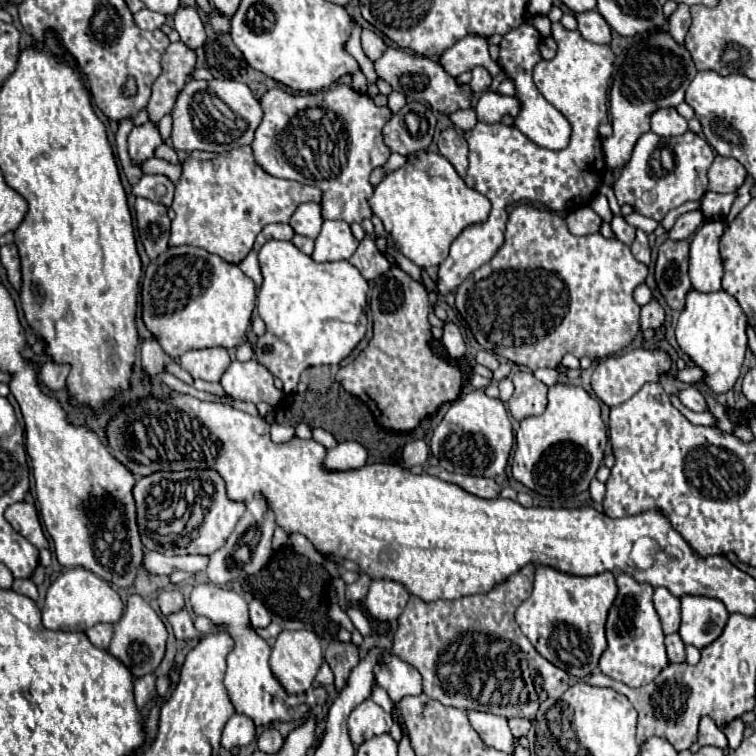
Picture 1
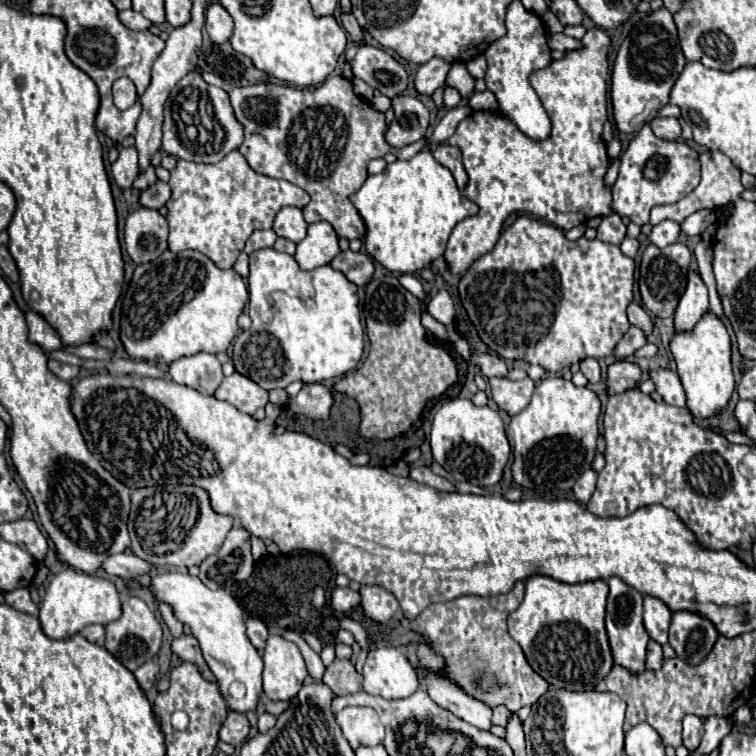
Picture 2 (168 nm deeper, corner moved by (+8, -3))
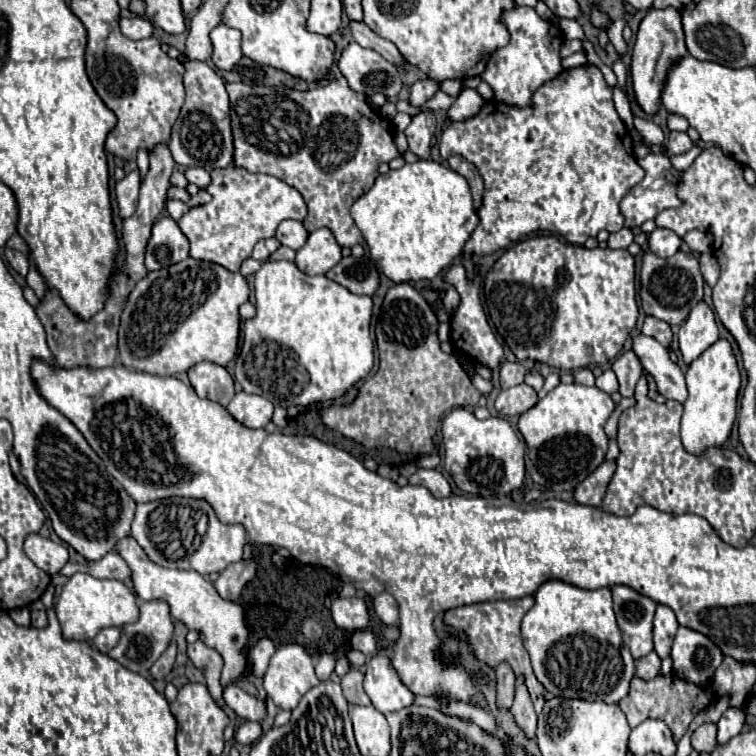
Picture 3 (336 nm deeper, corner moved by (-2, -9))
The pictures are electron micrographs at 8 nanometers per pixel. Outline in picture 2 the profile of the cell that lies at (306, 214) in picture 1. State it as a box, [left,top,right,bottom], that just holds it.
[273,208,307,242]

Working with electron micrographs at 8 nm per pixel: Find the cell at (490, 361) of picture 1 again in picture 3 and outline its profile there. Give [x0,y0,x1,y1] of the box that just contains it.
[499,362,527,388]

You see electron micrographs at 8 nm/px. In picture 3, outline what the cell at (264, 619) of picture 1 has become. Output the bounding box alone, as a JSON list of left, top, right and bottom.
[251,638,275,678]

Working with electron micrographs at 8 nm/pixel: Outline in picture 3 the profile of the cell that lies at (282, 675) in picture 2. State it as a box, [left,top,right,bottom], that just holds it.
[263,644,319,710]

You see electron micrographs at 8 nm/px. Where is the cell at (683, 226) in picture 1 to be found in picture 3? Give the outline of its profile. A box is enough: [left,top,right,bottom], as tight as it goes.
[649,228,681,258]

